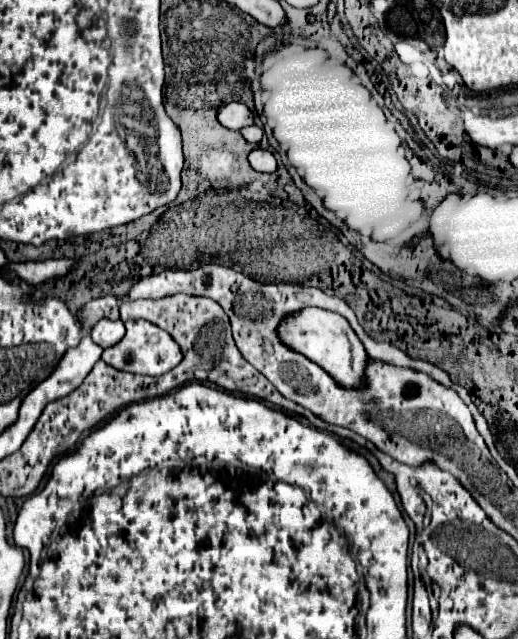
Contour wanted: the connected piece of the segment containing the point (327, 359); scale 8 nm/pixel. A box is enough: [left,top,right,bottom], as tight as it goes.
[279,308,369,388]

